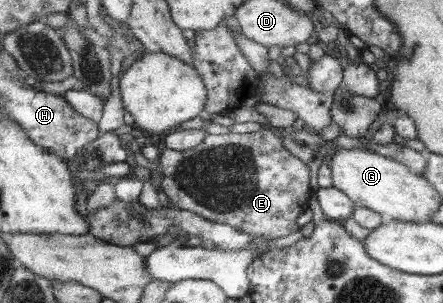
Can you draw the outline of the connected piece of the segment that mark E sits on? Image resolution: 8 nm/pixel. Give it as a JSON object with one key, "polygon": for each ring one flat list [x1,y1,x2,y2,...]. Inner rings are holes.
{"polygon":[[267,128,251,133,208,134,195,148,161,150,158,160,163,174,161,188,173,207,197,213,205,220,232,225,251,236,279,238,293,234,299,230,299,216,307,211,307,200,311,194,310,168,283,146,281,137]]}

